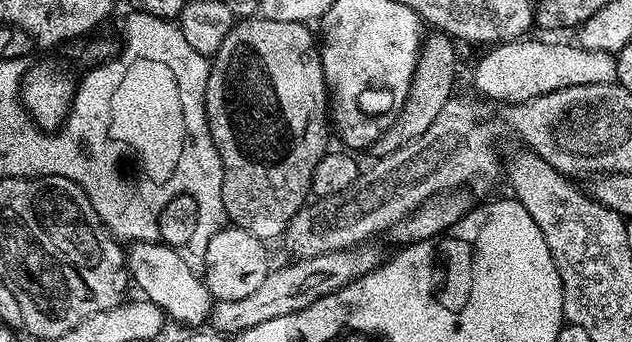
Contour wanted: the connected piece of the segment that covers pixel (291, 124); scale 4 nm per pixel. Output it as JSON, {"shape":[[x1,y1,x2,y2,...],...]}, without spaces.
{"shape":[[245,16,236,24,232,25,229,34,225,38,224,49,233,50,233,55,229,58,229,110,233,113,233,134,237,137,237,155,227,162,227,177,225,179,225,204,228,217,233,217,234,227,251,232,254,236,262,240,277,238,286,233,291,224,291,220,300,210,306,209,310,201,313,188,313,173,319,164,319,160,327,152,329,142,329,130,331,134,331,118,327,111,331,106,331,98,327,93,327,83,325,80,325,69,321,63,321,52,319,42,313,39,310,27,303,22,284,22,283,20,271,20,270,18,254,18]]}

